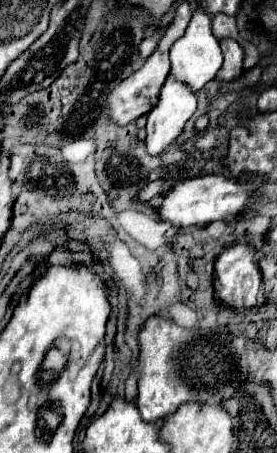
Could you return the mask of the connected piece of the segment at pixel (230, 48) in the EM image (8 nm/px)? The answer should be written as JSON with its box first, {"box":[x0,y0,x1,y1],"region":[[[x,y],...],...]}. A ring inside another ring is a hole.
{"box":[218,39,244,81],"region":[[[222,39],[220,41],[222,53],[224,53],[224,65],[218,71],[218,81],[232,81],[244,73],[242,69],[242,49],[234,39]]]}

